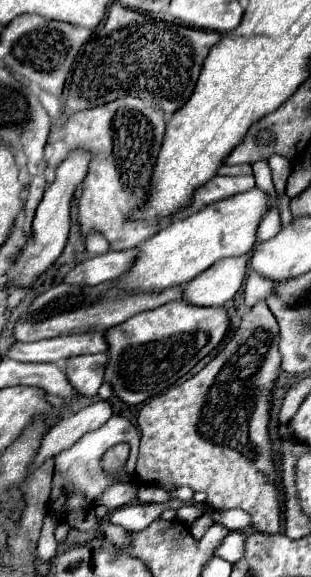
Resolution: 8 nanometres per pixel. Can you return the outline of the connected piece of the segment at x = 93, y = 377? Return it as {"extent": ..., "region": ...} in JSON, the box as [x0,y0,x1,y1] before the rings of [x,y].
{"extent":[65,354,107,396],"region":[[[81,354],[65,362],[65,374],[83,396],[95,396],[103,384],[105,364],[107,354]]]}

